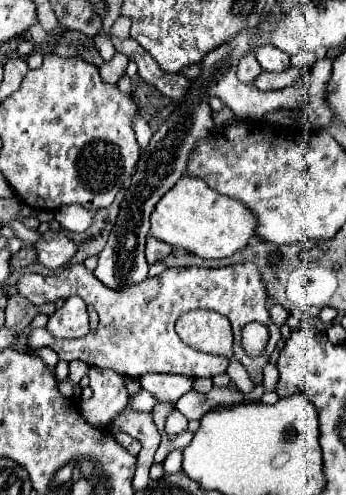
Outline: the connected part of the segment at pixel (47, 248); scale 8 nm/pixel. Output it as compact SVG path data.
M51 230L45 232L35 246L37 246L39 262L51 270L65 266L77 252L77 246L69 242L69 238L63 232L51 232Z

